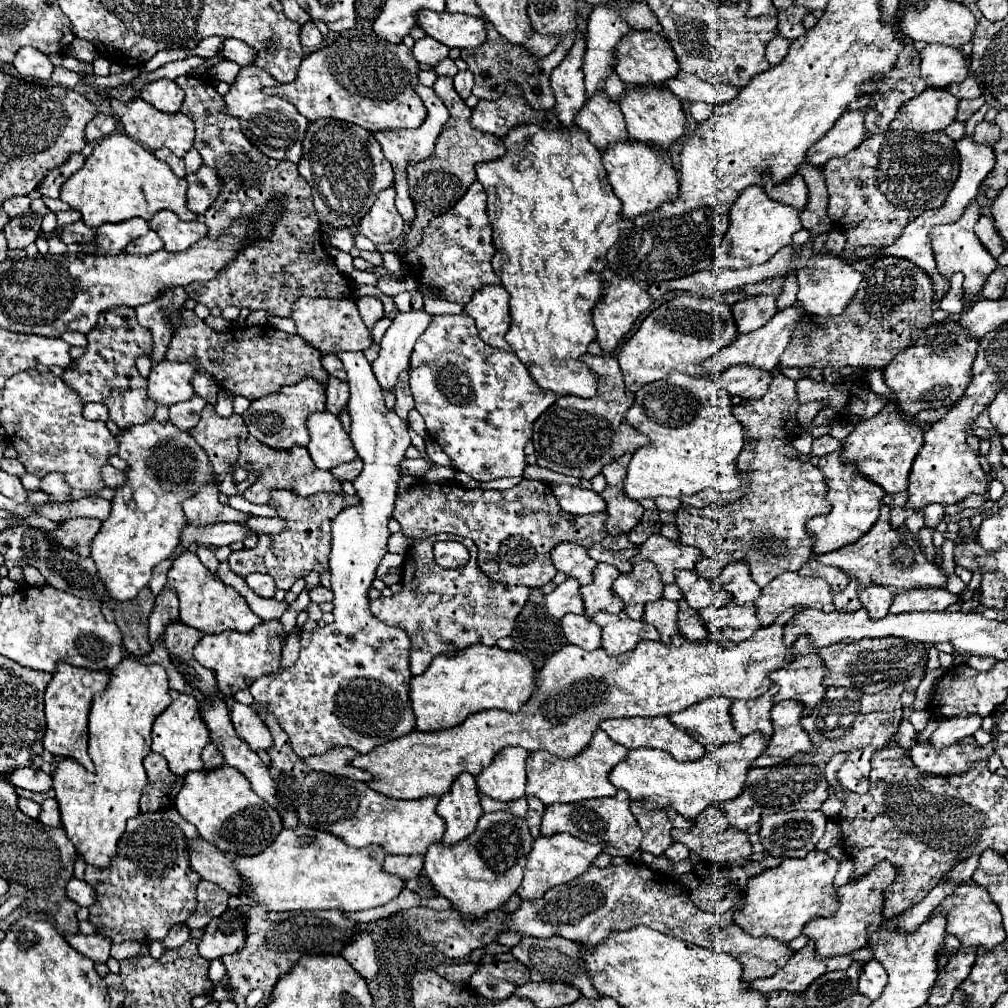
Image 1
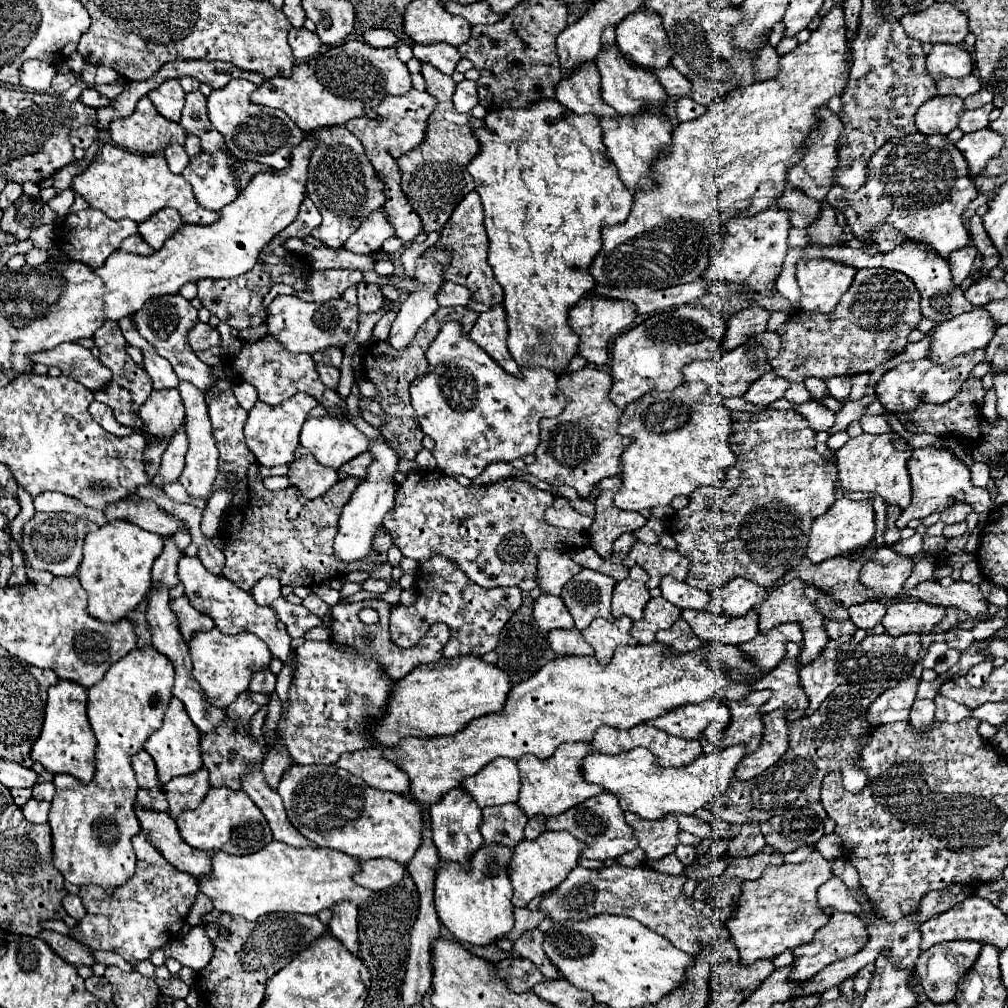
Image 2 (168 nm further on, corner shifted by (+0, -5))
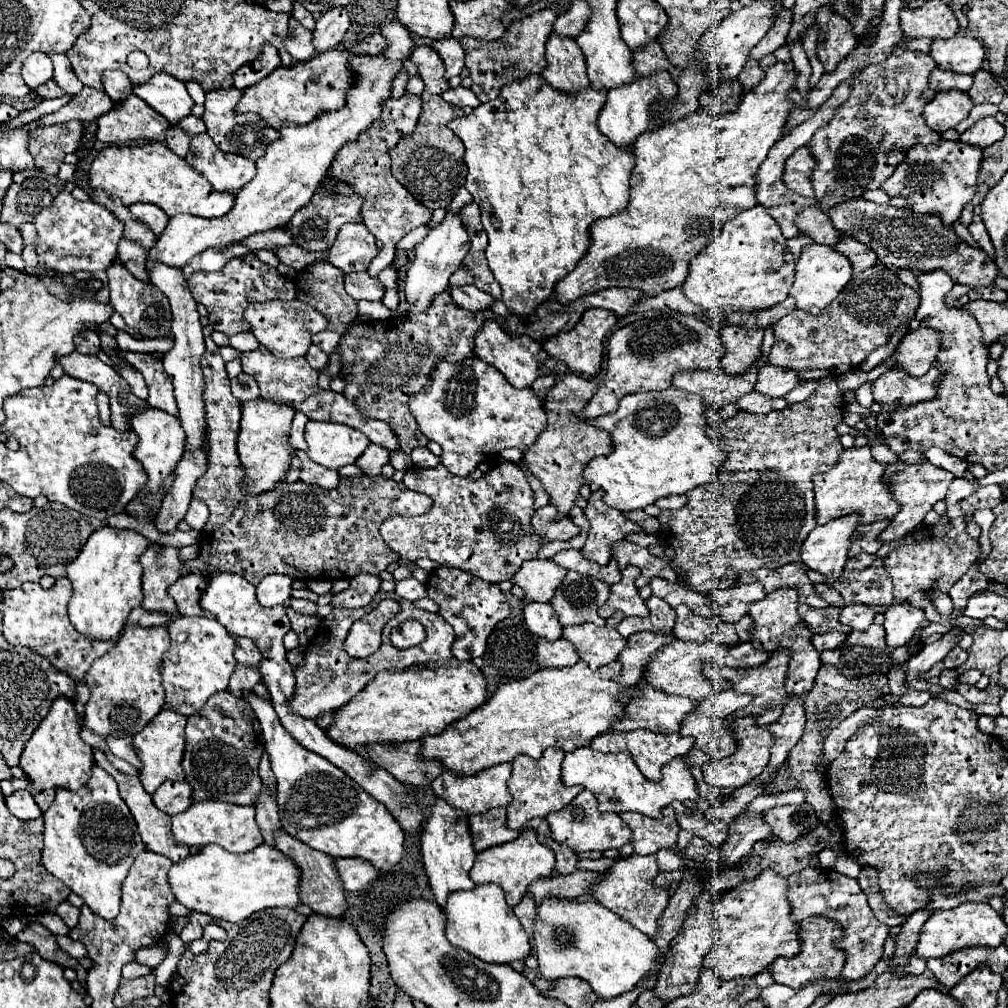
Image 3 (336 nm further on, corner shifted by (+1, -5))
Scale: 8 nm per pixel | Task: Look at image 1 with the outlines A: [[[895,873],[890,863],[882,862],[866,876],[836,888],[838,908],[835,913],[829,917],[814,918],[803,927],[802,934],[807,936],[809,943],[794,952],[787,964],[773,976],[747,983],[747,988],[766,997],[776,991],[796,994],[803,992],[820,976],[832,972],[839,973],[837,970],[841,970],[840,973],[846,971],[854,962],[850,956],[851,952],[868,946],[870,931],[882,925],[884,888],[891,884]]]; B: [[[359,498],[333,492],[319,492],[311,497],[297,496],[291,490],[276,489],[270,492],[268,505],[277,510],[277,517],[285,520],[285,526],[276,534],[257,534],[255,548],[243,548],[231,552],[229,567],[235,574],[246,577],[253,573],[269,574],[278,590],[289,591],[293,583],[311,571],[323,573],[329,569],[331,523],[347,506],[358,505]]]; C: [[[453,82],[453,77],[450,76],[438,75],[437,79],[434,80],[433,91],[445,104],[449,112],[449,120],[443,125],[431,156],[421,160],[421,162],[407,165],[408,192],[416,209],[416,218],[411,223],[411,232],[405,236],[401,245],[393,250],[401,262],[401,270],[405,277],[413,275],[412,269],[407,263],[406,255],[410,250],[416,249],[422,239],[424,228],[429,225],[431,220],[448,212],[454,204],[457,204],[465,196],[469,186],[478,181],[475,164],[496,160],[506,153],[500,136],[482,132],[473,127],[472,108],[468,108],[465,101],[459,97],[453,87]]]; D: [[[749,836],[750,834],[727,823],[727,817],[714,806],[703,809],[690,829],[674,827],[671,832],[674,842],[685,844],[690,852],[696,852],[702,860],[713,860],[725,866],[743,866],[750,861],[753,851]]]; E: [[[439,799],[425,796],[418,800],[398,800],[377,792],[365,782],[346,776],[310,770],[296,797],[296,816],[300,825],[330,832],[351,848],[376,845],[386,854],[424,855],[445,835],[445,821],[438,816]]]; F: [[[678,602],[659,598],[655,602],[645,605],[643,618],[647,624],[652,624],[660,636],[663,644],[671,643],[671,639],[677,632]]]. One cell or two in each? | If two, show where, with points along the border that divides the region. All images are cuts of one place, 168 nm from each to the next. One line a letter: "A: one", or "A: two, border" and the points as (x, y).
A: two, border (809, 942), (812, 943), (816, 958), (849, 955)
B: one
C: one
D: one
E: one
F: one

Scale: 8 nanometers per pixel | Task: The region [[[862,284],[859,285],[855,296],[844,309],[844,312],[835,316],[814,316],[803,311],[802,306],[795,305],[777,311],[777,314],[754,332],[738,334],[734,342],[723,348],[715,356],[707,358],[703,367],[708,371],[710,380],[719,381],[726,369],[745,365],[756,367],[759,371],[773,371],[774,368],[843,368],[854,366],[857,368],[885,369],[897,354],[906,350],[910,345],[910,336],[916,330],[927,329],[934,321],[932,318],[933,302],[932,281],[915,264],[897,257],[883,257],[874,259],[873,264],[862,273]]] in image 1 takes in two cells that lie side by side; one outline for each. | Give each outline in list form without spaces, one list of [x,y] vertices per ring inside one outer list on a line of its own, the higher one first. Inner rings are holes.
[[[883,257],[874,259],[873,264],[862,273],[862,284],[859,285],[855,296],[844,309],[835,316],[822,317],[806,313],[799,323],[792,329],[791,343],[783,351],[778,362],[778,369],[784,368],[843,368],[854,366],[857,368],[885,369],[897,354],[906,350],[910,345],[910,336],[916,330],[927,329],[934,321],[932,318],[933,302],[932,281],[915,264],[897,257]]]
[[[800,305],[787,307],[777,311],[777,314],[758,330],[748,332],[748,334],[738,334],[733,343],[703,362],[703,367],[708,371],[708,378],[719,381],[726,369],[738,365],[756,367],[759,371],[773,371],[774,368],[778,367],[781,354],[791,343],[792,329],[795,329],[795,325],[805,314]]]

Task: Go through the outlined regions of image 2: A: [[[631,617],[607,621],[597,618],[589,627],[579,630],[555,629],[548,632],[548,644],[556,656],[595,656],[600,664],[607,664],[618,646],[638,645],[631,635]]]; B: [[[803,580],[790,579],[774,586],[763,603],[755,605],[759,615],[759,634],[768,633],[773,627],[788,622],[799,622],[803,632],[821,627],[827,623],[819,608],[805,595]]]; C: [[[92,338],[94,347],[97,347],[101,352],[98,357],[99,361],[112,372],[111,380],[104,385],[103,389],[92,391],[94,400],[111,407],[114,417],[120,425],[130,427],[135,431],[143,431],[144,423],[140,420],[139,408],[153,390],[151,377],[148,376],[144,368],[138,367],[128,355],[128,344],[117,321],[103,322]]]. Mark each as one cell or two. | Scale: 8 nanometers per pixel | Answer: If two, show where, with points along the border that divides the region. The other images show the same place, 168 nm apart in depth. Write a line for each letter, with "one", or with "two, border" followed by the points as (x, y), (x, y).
A: two, border (581, 630), (583, 639), (594, 651), (594, 655)
B: one
C: one

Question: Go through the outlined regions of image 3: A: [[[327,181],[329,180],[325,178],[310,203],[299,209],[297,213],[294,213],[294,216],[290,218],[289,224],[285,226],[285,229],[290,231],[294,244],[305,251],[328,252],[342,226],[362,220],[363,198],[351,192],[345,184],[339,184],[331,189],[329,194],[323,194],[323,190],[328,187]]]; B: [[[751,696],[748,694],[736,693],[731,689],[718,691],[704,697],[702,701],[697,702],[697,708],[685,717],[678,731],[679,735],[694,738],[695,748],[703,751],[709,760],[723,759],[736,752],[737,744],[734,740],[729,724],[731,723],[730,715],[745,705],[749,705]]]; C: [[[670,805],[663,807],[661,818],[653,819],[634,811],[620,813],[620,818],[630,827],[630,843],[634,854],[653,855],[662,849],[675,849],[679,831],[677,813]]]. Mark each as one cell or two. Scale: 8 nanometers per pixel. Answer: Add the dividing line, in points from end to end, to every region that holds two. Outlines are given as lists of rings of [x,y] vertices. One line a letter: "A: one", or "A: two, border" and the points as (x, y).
A: one
B: one
C: one

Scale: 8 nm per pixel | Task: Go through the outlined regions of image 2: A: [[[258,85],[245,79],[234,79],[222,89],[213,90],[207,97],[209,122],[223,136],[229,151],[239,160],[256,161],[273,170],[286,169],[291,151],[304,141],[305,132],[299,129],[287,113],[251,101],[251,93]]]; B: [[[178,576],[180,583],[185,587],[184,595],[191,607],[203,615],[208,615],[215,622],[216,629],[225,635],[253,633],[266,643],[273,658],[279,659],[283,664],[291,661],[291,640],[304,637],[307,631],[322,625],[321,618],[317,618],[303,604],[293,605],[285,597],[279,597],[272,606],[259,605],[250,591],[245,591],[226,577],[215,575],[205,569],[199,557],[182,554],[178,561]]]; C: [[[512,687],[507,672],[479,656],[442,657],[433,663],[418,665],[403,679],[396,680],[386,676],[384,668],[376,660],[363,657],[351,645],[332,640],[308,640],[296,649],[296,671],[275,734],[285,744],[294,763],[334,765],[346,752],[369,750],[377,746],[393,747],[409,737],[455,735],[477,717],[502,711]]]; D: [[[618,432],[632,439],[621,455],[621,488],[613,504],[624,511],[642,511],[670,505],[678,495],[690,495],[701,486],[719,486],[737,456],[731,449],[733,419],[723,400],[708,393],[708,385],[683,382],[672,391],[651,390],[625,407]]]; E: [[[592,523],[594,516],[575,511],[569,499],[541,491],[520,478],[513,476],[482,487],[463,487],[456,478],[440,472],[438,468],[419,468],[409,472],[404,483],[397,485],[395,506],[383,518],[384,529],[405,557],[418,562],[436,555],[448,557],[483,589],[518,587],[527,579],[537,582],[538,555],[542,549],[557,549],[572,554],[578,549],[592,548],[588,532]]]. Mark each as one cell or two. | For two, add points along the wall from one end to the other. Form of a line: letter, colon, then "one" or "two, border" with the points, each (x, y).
A: one
B: two, border (272, 606), (275, 615), (282, 622), (286, 633), (291, 639)
C: two, border (396, 680), (390, 693), (386, 712), (371, 730), (372, 736), (380, 745)
D: one
E: two, border (555, 496), (543, 514), (543, 518), (548, 523), (559, 527), (587, 531)

